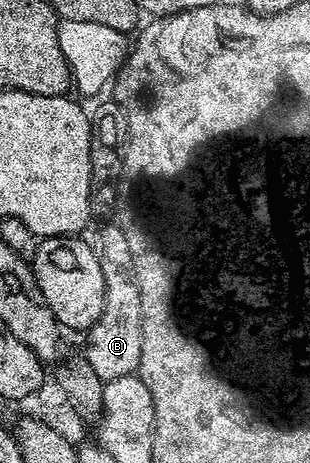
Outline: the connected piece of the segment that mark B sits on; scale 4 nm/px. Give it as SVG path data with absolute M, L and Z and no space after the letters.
M116 224L104 226L106 227L92 238L92 242L98 251L100 272L104 272L106 303L102 319L88 331L90 343L86 346L84 357L88 364L92 364L92 372L96 372L96 376L109 380L133 375L137 371L142 355L142 327L139 318L142 305L138 283L133 279L134 265L132 252L128 252L128 239Z

